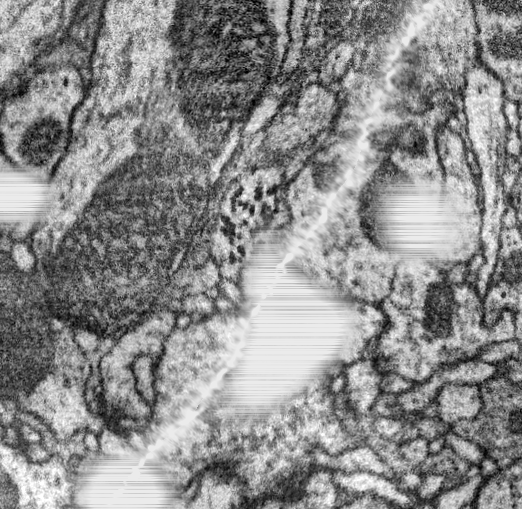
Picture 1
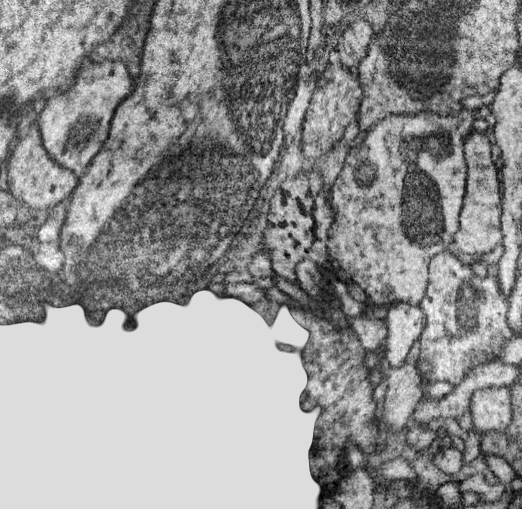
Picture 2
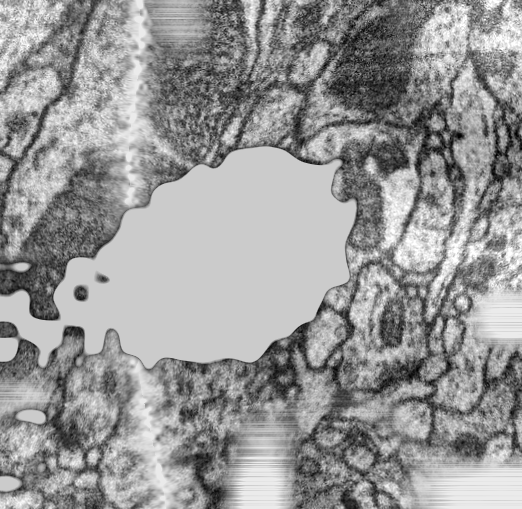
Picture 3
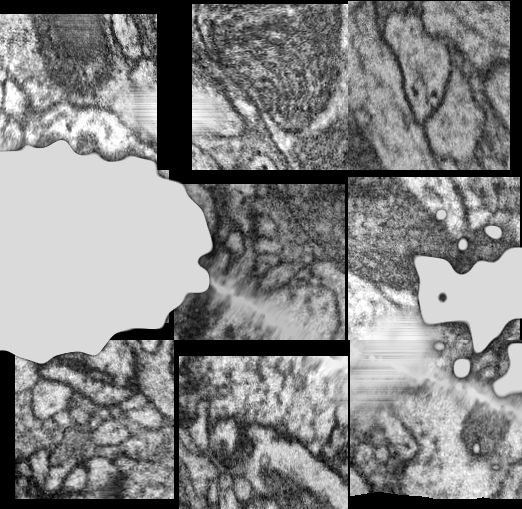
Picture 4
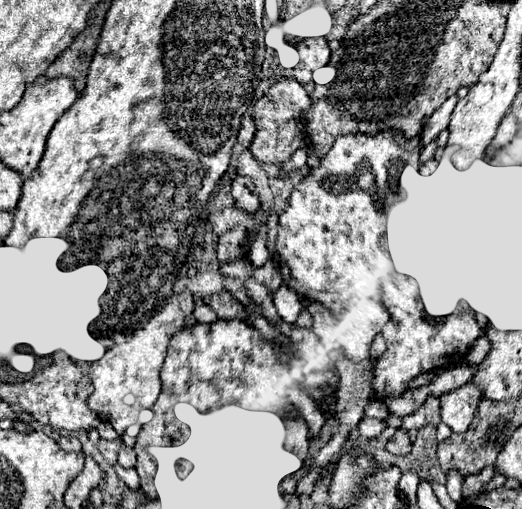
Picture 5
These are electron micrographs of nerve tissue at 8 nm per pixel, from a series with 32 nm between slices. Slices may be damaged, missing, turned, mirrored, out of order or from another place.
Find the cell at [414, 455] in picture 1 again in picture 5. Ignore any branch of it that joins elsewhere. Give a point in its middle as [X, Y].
[401, 444]

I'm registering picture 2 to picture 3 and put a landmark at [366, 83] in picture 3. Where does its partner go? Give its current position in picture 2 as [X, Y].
[412, 71]

